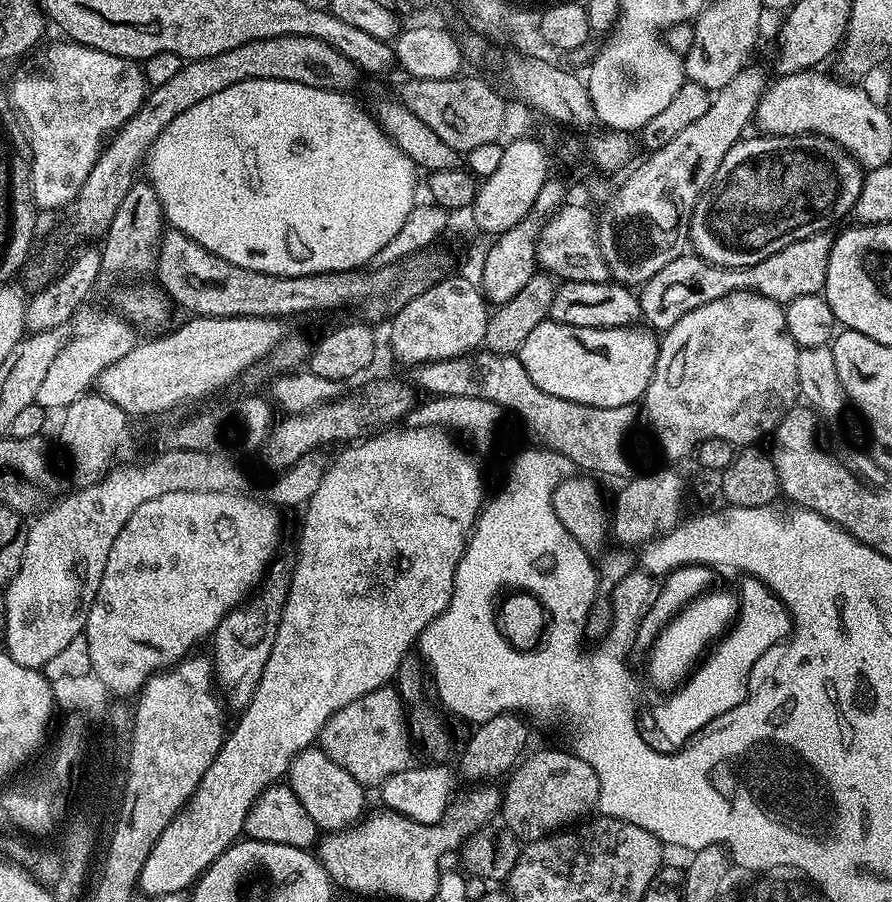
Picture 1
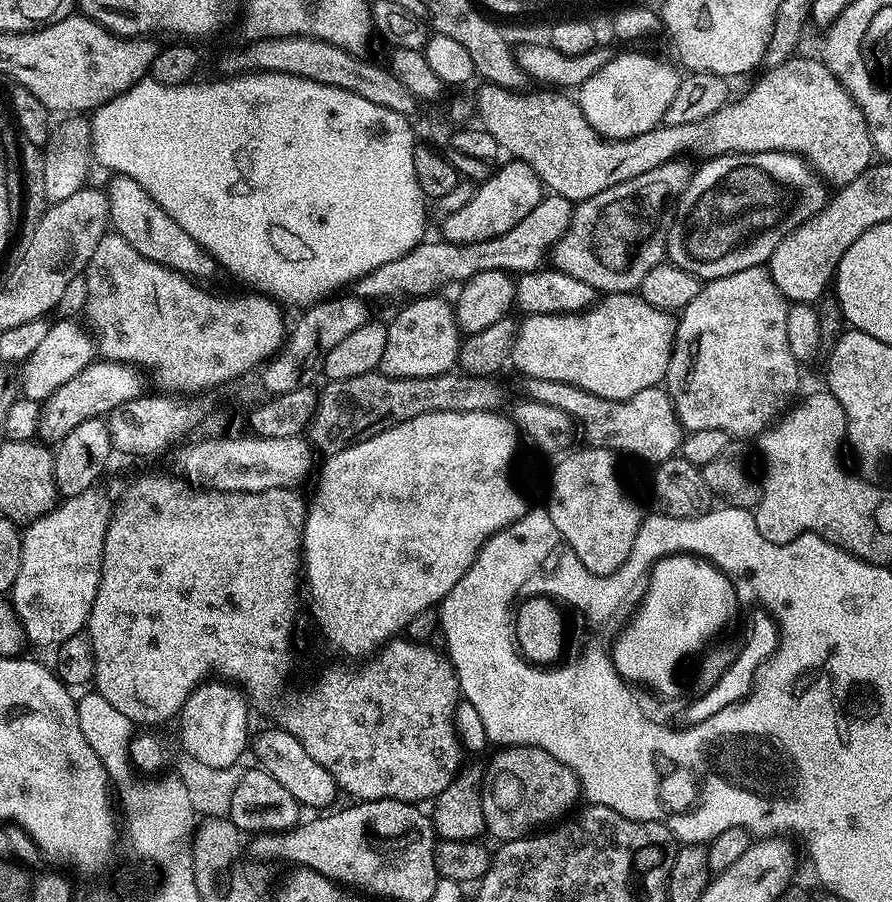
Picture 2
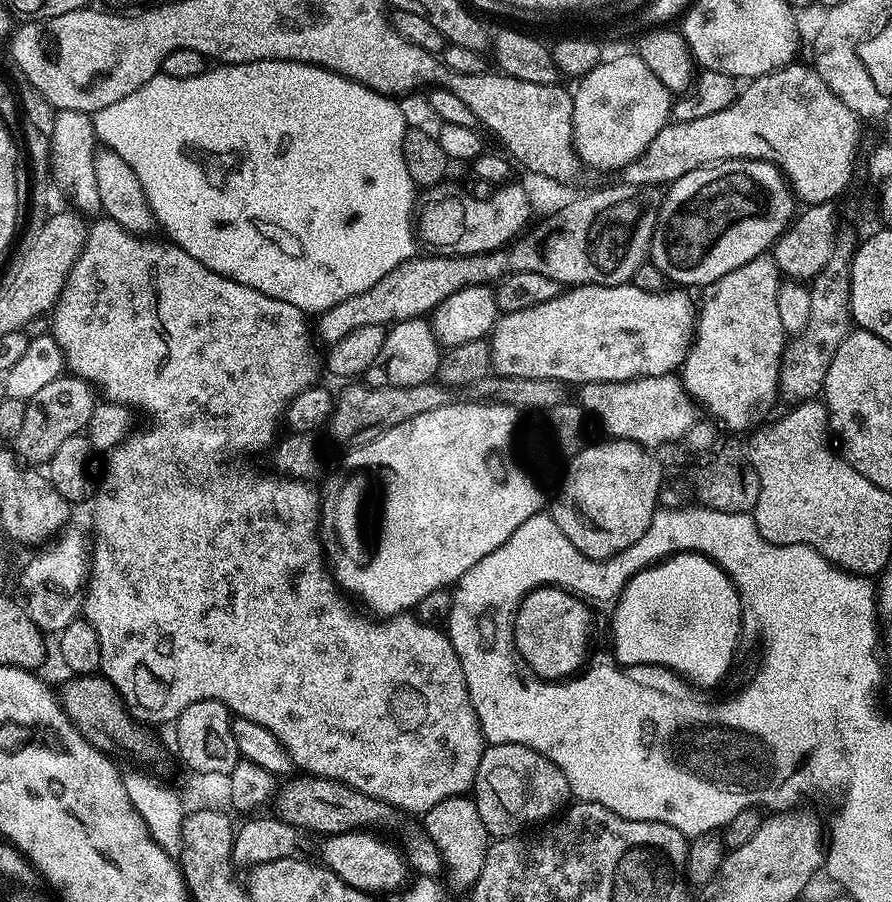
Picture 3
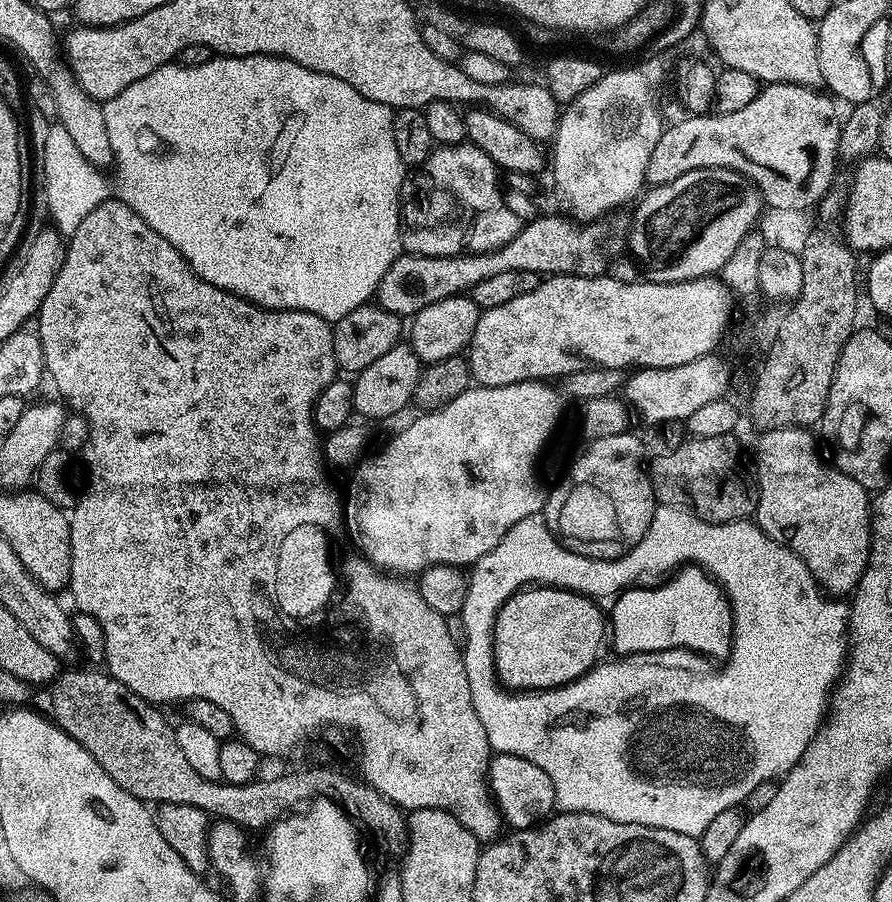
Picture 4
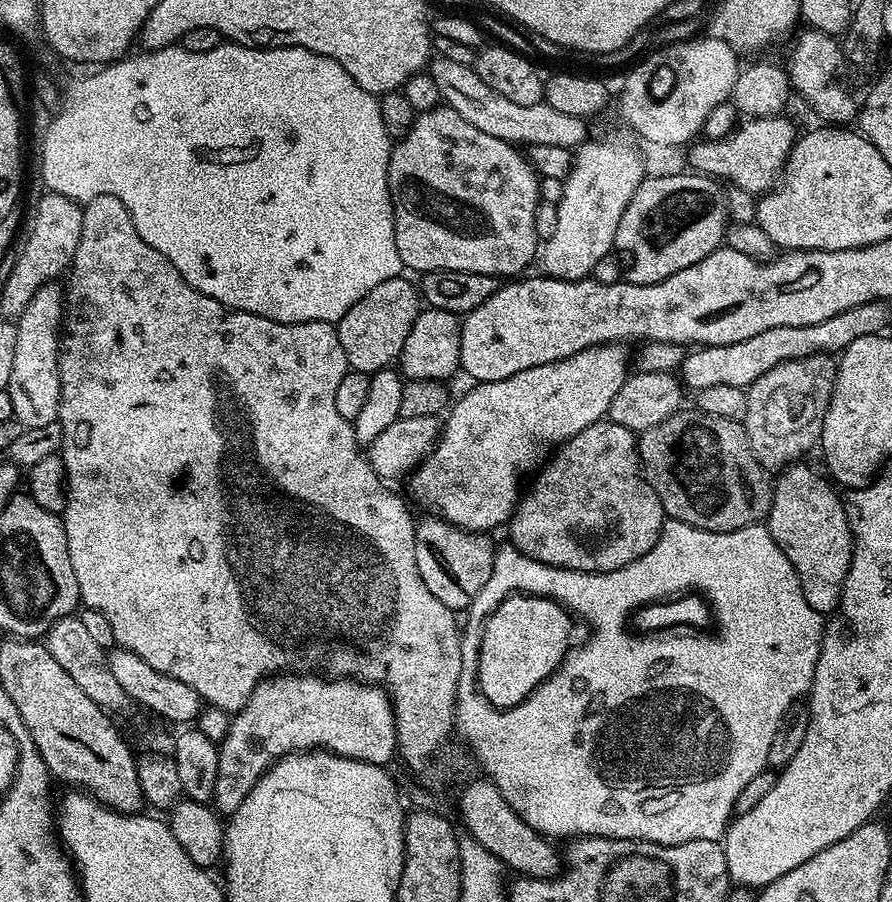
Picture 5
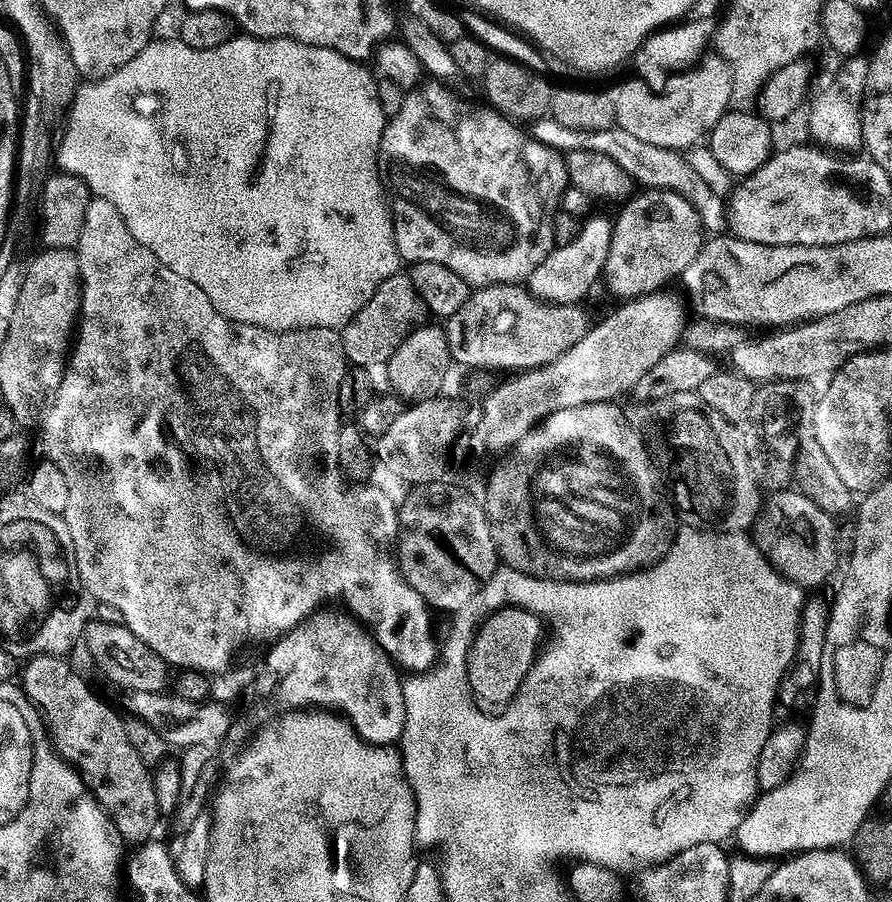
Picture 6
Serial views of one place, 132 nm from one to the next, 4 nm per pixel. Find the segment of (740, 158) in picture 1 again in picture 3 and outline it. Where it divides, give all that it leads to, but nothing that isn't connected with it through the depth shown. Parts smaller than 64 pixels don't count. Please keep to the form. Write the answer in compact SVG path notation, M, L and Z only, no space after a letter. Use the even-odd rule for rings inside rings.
M721 160L718 164L690 170L690 174L682 174L682 178L667 185L663 193L652 245L648 247L650 262L662 270L665 281L672 283L673 280L676 283L673 285L710 285L722 278L722 274L730 274L730 270L746 266L750 258L758 258L758 254L769 251L784 235L793 219L792 204L794 193L788 187L788 181L774 165L765 160Z

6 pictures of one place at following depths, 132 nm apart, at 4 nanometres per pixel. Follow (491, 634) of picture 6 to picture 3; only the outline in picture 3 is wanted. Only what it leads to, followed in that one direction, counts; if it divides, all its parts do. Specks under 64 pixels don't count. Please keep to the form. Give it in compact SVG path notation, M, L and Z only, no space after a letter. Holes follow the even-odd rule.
M551 586L536 588L521 600L513 620L513 643L533 675L552 682L571 677L584 666L592 630L589 608L575 593Z

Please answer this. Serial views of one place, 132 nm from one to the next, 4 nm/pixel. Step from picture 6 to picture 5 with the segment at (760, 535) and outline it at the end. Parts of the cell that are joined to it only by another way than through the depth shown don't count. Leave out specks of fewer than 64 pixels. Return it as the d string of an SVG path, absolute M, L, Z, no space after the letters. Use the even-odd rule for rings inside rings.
M804 462L783 469L774 484L766 526L774 542L778 542L782 554L790 558L790 566L794 566L798 574L806 602L822 614L832 614L840 606L854 541L845 501L835 492L837 489L825 480L814 469L807 468Z

